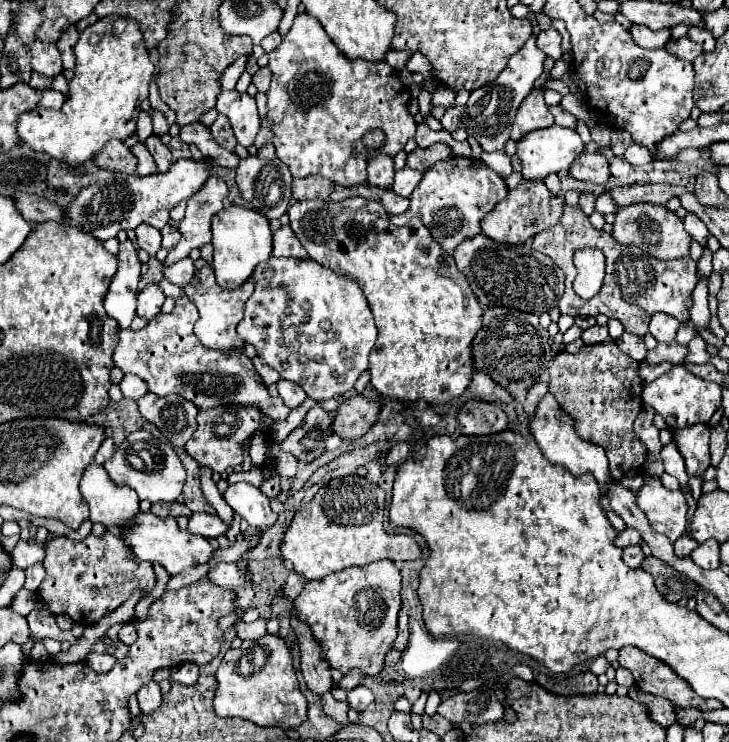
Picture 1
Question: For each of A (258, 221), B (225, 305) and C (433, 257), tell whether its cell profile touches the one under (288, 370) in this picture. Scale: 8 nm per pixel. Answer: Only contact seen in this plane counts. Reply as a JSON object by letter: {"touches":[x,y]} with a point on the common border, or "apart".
{"A":{"touches":[257,265]},"B":{"touches":[243,312]},"C":{"touches":[364,297]}}

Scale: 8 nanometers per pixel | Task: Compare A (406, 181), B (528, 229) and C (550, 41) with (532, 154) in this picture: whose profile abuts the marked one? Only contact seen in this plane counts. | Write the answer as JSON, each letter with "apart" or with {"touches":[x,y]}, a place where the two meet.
{"A":"apart","B":{"touches":[533,179]},"C":"apart"}

